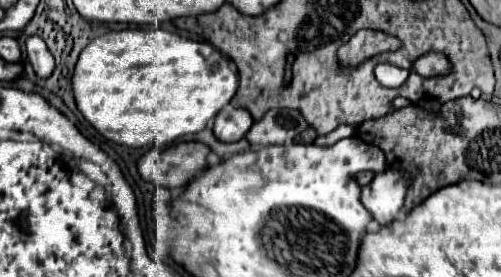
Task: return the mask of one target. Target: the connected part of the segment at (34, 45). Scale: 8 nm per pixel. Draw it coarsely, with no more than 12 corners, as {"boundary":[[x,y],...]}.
{"boundary":[[28,36],[28,60],[40,78],[54,58],[40,36]]}

